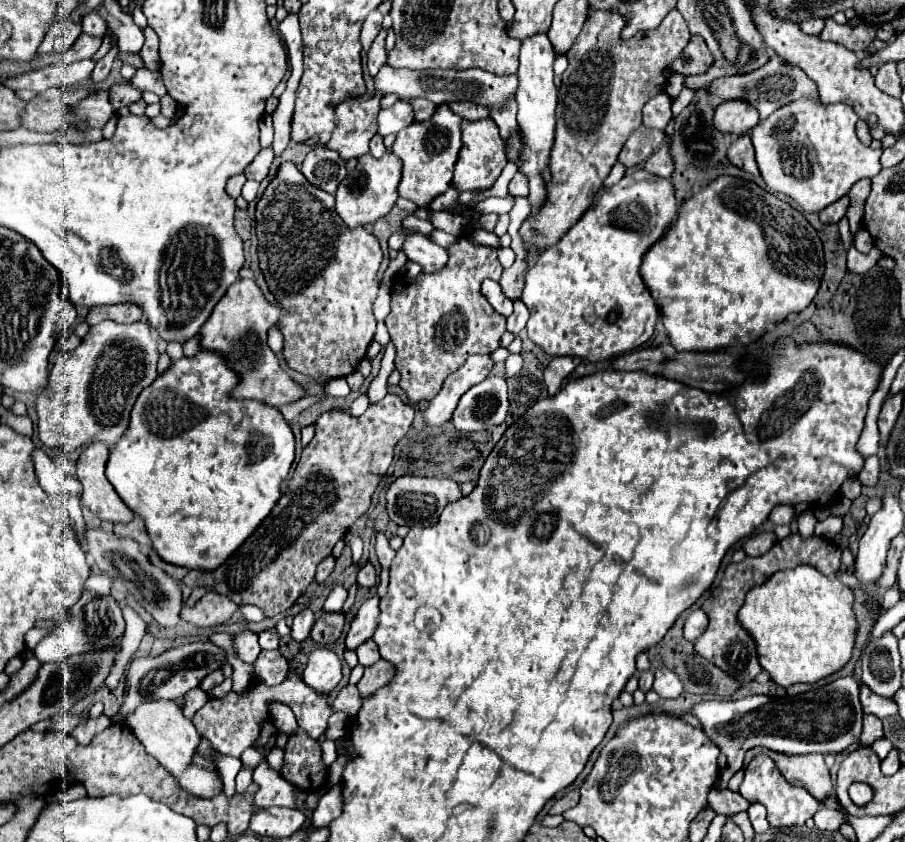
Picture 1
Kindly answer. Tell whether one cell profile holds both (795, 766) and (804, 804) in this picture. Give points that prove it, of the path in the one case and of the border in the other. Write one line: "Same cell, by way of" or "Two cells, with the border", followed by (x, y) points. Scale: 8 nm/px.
Two cells, with the border (758, 755), (759, 753), (764, 753), (771, 757), (779, 771), (783, 774), (783, 777), (791, 785), (805, 788), (812, 796), (817, 797), (822, 802)

